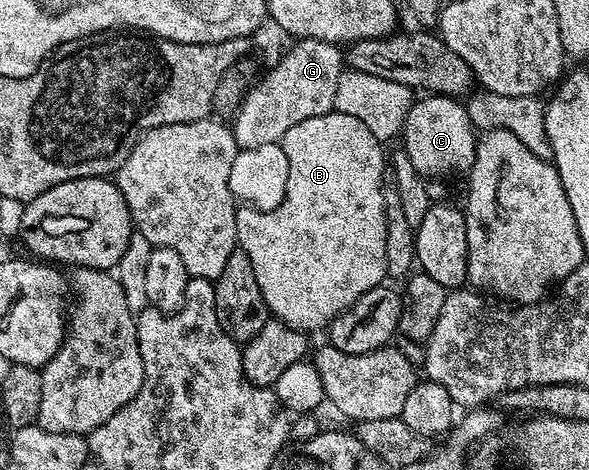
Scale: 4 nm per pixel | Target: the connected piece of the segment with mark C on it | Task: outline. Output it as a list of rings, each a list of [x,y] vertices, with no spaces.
[[[436,94],[414,99],[405,119],[404,136],[403,151],[407,158],[411,158],[411,166],[415,166],[426,181],[445,180],[448,176],[464,177],[475,162],[479,136],[468,117],[466,105],[460,99]]]

